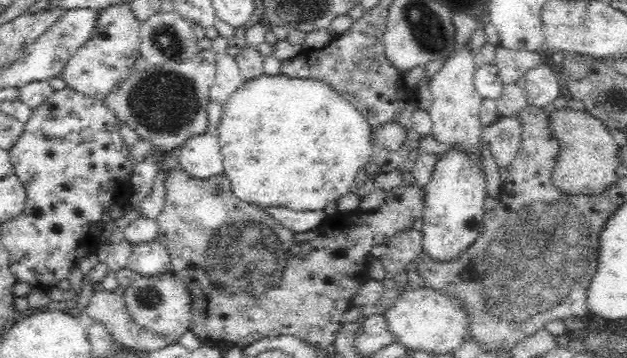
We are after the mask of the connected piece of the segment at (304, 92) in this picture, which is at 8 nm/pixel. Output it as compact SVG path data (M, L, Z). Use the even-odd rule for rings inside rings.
M282 74L272 77L270 75L260 75L250 81L245 81L226 102L224 106L224 113L220 119L220 125L217 127L219 134L219 142L222 155L224 156L224 171L223 174L229 179L229 184L234 190L234 194L238 196L238 200L246 203L254 203L260 208L268 207L286 207L291 211L312 212L324 211L330 203L336 202L342 195L346 195L352 191L352 187L356 185L356 178L361 171L362 165L366 165L370 161L373 154L375 144L375 131L370 127L368 120L364 117L361 111L356 109L354 102L342 97L330 85L322 83L321 81L314 81L314 79L288 79Z

